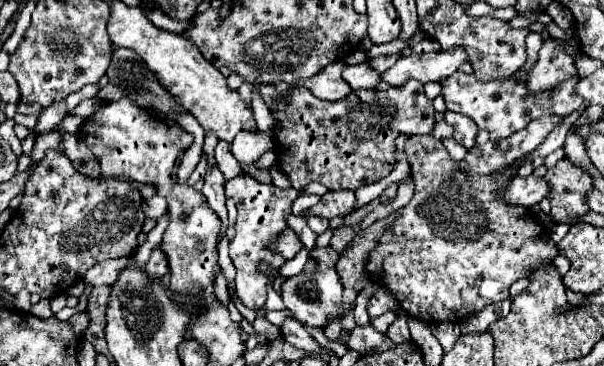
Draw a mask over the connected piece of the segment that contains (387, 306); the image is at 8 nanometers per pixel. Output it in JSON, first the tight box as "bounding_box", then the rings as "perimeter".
{"bounding_box":[367,289,401,317],"perimeter":[[[379,289],[379,291],[369,299],[369,303],[367,303],[367,311],[369,311],[371,317],[379,317],[379,315],[383,315],[383,313],[387,313],[387,311],[399,313],[401,307],[397,305],[395,297],[393,297],[387,289]]]}

